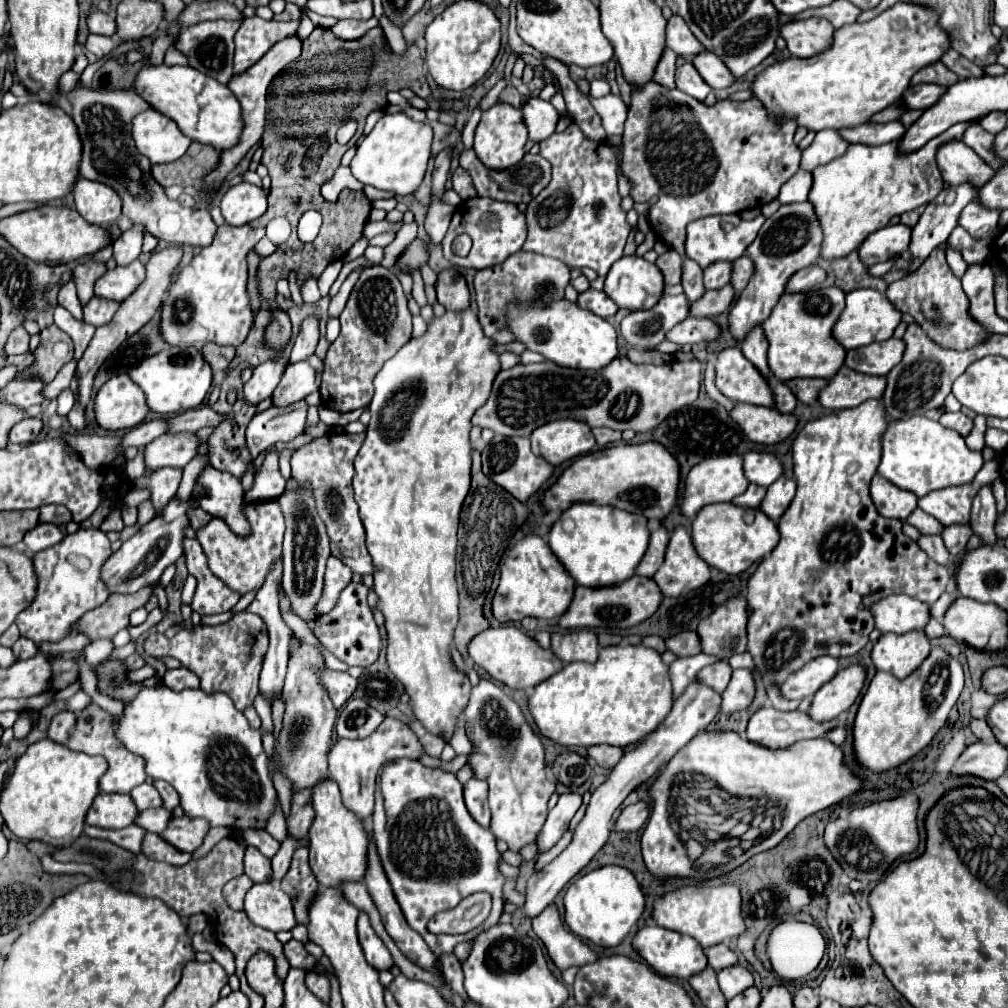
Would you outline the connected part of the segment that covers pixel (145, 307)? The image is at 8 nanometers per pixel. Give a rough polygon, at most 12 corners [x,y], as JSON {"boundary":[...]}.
{"boundary":[[182,246],[154,252],[144,284],[96,328],[78,362],[80,402],[128,336],[158,312],[182,260]]}

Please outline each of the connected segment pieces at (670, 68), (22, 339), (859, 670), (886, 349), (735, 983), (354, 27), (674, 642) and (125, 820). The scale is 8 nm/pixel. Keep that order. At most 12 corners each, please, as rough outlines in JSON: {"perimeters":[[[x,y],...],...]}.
{"perimeters":[[[664,50],[654,82],[664,88],[676,88],[674,64],[676,54]],[[20,326],[8,338],[8,354],[26,354],[30,334]],[[850,664],[814,696],[810,716],[832,720],[860,696],[866,668]],[[890,338],[848,350],[844,364],[886,376],[902,360],[904,342]],[[734,966],[718,972],[724,996],[744,992],[754,984],[748,968]],[[338,20],[330,30],[342,40],[358,40],[378,20]],[[680,632],[666,640],[676,656],[702,652],[696,632]],[[98,794],[88,826],[124,828],[136,806],[128,794]]]}

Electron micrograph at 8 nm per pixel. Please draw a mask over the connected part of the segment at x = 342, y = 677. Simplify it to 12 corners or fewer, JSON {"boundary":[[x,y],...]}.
{"boundary":[[328,668],[324,686],[334,706],[342,708],[358,688],[346,672]]}

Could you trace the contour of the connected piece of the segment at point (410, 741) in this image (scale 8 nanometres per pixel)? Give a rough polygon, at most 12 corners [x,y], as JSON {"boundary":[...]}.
{"boundary":[[386,718],[328,752],[344,806],[372,816],[376,776],[394,758],[420,760],[408,724]]}

